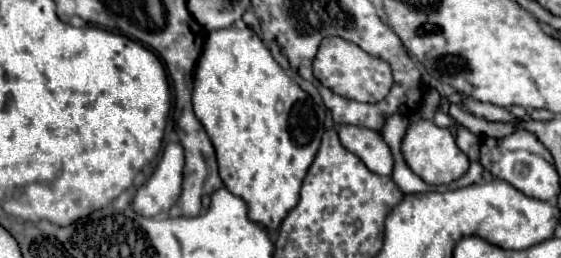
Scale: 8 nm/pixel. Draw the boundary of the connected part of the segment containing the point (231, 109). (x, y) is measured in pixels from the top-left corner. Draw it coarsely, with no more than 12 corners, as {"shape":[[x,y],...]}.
{"shape":[[249,28],[213,30],[193,108],[275,232],[325,114]]}

